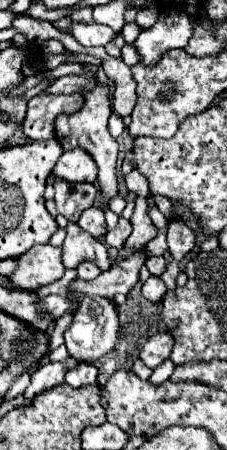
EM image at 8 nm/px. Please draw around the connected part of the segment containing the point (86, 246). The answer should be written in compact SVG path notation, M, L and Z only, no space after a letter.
M67 224L67 238L63 242L63 264L65 268L77 268L81 260L95 260L105 272L111 264L105 246L79 230L79 224Z

